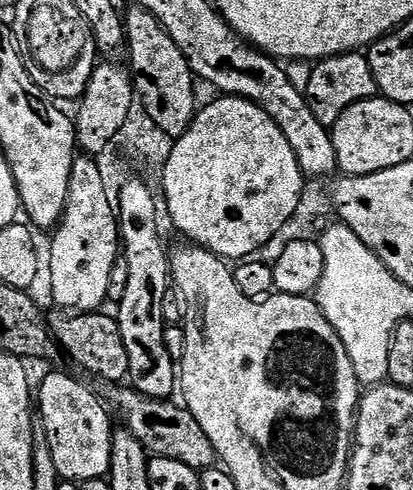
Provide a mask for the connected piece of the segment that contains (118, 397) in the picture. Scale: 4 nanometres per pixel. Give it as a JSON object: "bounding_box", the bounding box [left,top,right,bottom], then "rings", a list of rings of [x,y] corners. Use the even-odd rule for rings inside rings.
{"bounding_box":[111,385,217,473],"rings":[[[128,385],[113,386],[111,391],[111,406],[120,410],[121,417],[128,422],[125,423],[127,430],[132,431],[138,441],[142,441],[145,451],[161,459],[177,459],[201,473],[217,466],[216,450],[214,445],[210,445],[210,437],[202,433],[202,425],[198,425],[187,407],[175,401],[151,399]]]}

